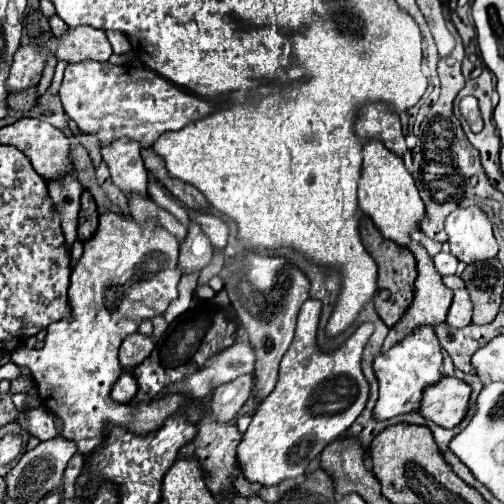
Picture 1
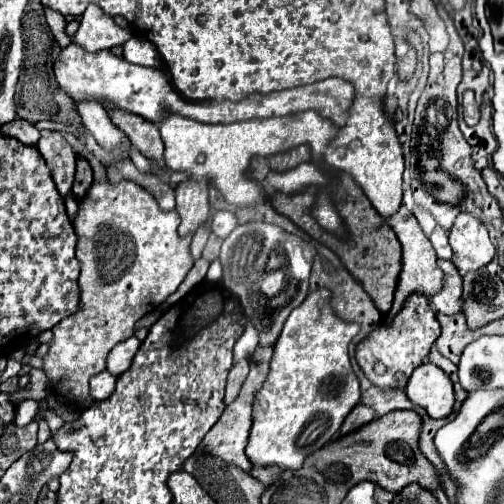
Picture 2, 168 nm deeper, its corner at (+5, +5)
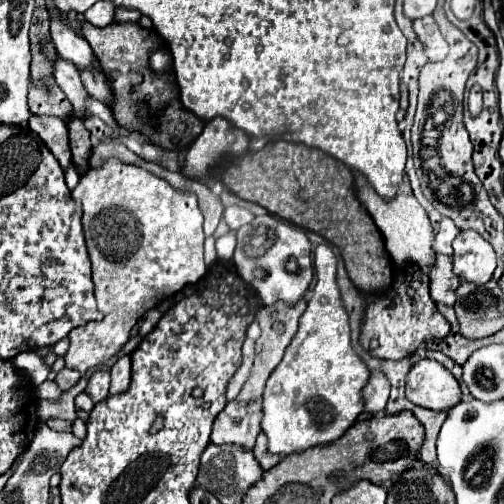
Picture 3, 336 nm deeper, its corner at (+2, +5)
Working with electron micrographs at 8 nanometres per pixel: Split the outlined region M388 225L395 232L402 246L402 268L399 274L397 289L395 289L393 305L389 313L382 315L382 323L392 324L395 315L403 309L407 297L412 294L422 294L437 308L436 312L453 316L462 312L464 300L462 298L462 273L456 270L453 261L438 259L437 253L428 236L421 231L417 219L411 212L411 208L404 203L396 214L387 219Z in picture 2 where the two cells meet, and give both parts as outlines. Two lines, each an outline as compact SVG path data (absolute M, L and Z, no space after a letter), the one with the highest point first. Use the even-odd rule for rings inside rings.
M402 203L397 213L388 218L387 221L402 246L402 268L397 289L395 289L393 305L389 313L382 315L382 323L390 325L395 319L395 315L399 314L400 309L403 309L407 297L412 294L422 294L429 300L434 294L441 291L443 289L444 274L436 264L437 253L435 253L429 237L425 236L425 233L421 231L417 219L411 212L411 208Z
M437 259L437 266L444 274L443 289L429 299L437 308L436 312L453 316L462 312L462 273L456 270L453 261Z

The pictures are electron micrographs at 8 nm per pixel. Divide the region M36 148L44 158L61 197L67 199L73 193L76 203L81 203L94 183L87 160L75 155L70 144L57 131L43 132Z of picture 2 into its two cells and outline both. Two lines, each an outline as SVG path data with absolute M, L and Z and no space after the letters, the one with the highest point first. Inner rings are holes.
M57 131L43 132L36 148L44 158L57 191L63 199L67 199L72 194L78 156Z
M77 157L75 181L72 186L76 203L81 203L94 183L92 168L83 157Z

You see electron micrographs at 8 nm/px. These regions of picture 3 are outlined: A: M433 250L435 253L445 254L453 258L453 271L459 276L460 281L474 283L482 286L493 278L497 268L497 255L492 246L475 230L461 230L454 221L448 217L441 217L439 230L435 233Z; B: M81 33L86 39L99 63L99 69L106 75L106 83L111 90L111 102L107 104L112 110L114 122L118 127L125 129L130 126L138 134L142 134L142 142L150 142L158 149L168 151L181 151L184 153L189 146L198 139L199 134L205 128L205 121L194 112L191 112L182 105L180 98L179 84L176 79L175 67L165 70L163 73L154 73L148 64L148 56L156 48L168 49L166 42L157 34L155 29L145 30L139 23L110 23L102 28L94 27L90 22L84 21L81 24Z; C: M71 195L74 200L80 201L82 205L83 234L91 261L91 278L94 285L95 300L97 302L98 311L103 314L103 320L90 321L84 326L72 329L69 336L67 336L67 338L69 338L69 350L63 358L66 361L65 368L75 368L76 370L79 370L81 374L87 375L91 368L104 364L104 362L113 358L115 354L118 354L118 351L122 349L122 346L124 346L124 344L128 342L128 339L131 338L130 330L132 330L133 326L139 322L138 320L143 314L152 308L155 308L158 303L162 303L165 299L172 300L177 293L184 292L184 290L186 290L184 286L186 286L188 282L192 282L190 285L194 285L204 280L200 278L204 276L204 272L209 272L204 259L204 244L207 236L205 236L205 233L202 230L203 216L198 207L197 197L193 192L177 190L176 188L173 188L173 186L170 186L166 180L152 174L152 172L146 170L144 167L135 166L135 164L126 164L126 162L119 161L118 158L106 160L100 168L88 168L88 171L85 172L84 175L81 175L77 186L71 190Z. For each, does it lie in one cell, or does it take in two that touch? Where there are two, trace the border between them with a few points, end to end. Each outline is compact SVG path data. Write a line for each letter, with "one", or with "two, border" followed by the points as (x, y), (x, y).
A: two, border (461, 231), (452, 241), (452, 256)
B: one
C: one

